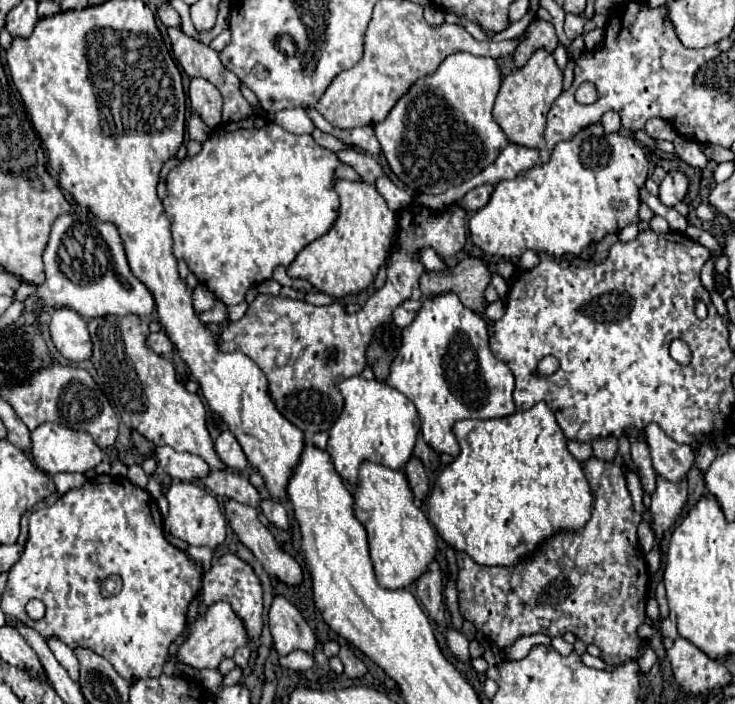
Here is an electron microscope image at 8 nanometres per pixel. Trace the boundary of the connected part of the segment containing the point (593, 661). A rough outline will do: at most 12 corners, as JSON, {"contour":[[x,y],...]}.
{"contour":[[588,653],[581,655],[584,665],[598,670],[610,671],[614,666],[605,663],[600,657]]}

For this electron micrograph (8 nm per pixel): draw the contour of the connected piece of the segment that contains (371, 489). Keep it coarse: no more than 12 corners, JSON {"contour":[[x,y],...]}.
{"contour":[[363,461],[351,495],[379,585],[427,571],[437,541],[405,473]]}

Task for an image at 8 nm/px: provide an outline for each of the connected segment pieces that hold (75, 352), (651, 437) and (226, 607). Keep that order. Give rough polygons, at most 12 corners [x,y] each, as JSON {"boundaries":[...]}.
{"boundaries":[[[71,309],[51,315],[51,339],[71,363],[91,359],[85,321]],[[657,423],[643,429],[657,475],[681,479],[695,461]],[[217,601],[187,623],[175,661],[217,669],[247,645],[231,605]]]}

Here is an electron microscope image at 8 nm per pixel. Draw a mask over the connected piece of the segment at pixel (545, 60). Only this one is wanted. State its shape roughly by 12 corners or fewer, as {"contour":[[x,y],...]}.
{"contour":[[539,49],[503,79],[493,117],[511,143],[545,147],[563,71]]}

